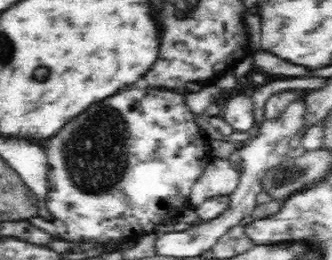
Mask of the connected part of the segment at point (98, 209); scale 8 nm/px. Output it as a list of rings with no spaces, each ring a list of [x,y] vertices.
[[[130,86],[128,90],[122,90],[102,102],[96,102],[88,112],[84,112],[82,116],[74,118],[72,124],[68,124],[68,128],[64,128],[64,132],[60,132],[60,136],[52,138],[50,142],[44,142],[42,147],[45,149],[48,163],[46,193],[46,210],[50,212],[48,218],[42,216],[34,216],[28,220],[32,226],[43,230],[50,235],[52,239],[66,240],[66,242],[82,242],[82,244],[124,244],[130,240],[136,241],[142,235],[155,231],[158,224],[168,222],[168,218],[172,218],[176,212],[187,208],[192,185],[196,180],[203,176],[205,168],[209,162],[208,148],[203,143],[200,135],[200,128],[194,120],[194,113],[190,107],[186,105],[184,90],[182,92],[174,92],[172,90],[148,90],[148,88],[136,88]]]

